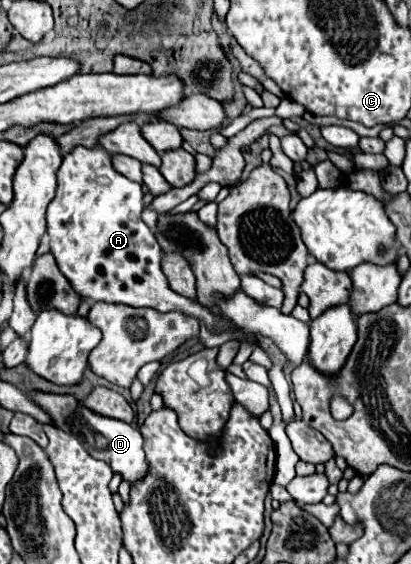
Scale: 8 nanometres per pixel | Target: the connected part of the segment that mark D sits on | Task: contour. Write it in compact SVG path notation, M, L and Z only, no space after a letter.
M30 390L28 396L50 416L50 420L62 428L64 432L70 432L78 442L90 452L90 456L104 460L110 464L114 472L120 472L124 480L134 484L134 480L142 478L146 474L146 456L142 450L142 434L132 426L122 420L114 420L108 416L100 416L98 412L82 406L72 394L50 394L50 392L40 392L40 390Z

